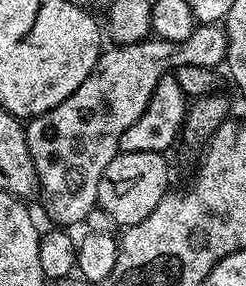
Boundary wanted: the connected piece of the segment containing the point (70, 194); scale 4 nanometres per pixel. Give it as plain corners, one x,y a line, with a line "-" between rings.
197,24
190,39
177,45
159,39
145,39
137,45
116,45
111,48
97,56
95,69
63,101
56,102
53,109
43,110
40,116
31,118
26,125
30,158
33,159
37,175
38,197
44,200
45,211
60,227
79,226
86,215
97,208
102,171
106,171
106,163
110,163
110,159
120,152
120,140
126,127
130,127
142,115
142,111
146,111
150,95
154,95
154,87
158,87
160,80
177,65
201,65
210,70
215,70
216,65
223,66
228,56
228,34
219,24

